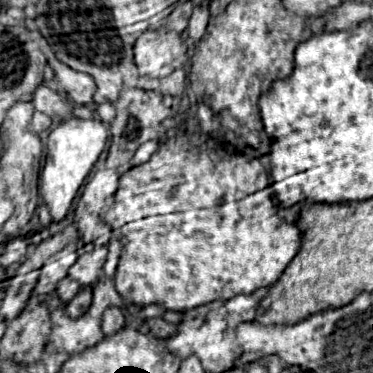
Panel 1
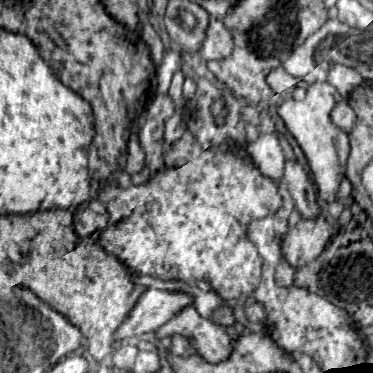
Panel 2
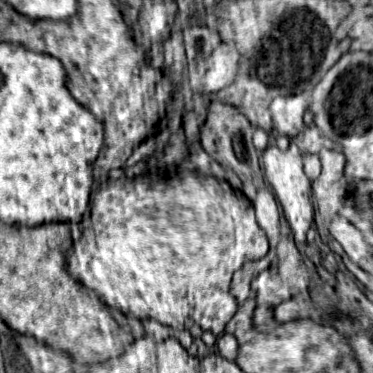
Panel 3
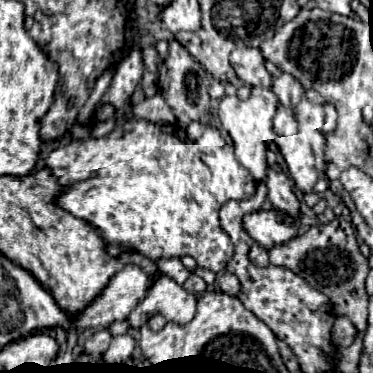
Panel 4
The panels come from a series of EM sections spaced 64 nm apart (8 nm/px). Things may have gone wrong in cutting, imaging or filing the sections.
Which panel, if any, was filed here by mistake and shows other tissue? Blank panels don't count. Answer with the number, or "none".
none

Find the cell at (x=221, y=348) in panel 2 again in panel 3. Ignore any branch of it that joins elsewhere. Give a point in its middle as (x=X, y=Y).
(x=171, y=361)

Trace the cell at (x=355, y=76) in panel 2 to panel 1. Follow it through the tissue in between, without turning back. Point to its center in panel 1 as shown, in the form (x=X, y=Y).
(x=44, y=98)

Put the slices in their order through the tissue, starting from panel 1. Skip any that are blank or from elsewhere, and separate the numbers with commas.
1, 3, 4, 2

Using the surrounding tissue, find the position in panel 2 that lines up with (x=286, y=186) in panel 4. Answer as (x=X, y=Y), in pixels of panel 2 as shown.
(x=309, y=196)

